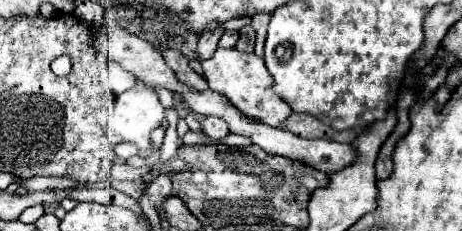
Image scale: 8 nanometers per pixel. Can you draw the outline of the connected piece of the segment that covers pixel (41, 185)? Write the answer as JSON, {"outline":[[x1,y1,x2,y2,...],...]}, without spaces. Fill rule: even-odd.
{"outline":[[29,177,21,179,21,187,27,191,45,191,45,189,71,189,77,187,79,183,73,183,67,177]]}

